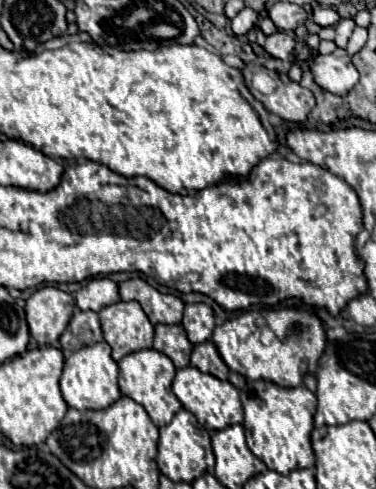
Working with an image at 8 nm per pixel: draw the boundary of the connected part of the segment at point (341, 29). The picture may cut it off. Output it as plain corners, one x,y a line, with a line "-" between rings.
352,18
341,19
338,25
334,25
334,31
336,31
334,43
344,49
346,43
348,43
348,39
350,39
350,35
352,35
352,29
354,29
354,27
356,27
356,24

